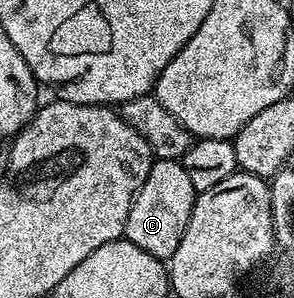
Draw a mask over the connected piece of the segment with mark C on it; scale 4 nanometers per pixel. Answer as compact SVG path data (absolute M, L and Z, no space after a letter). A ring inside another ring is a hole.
M155 160L148 171L148 179L144 179L128 211L125 240L136 243L140 251L148 251L148 255L156 260L169 262L170 257L176 255L176 247L180 247L180 239L184 239L188 219L192 219L195 196L188 171L184 171L181 160Z

